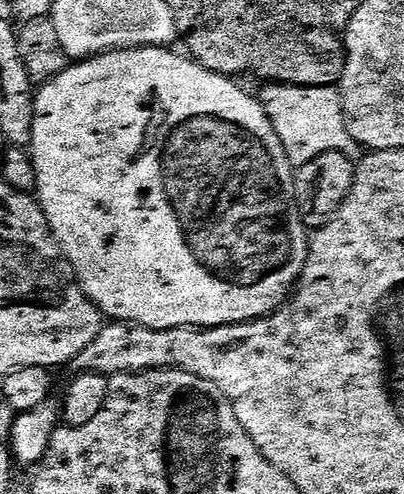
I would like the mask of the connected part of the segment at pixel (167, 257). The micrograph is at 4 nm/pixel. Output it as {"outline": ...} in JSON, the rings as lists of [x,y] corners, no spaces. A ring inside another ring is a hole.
{"outline":[[[139,46],[133,50],[109,50],[107,54],[97,54],[94,58],[75,61],[67,65],[66,70],[60,76],[56,76],[50,82],[45,83],[34,95],[34,123],[32,124],[32,140],[28,147],[28,153],[32,164],[36,168],[36,184],[38,185],[36,197],[41,206],[44,216],[48,220],[50,230],[58,241],[62,253],[70,264],[78,285],[86,295],[98,306],[107,319],[115,322],[125,322],[131,326],[147,326],[150,330],[171,330],[172,328],[209,328],[212,326],[231,326],[241,322],[254,322],[258,318],[265,318],[267,314],[273,314],[283,302],[287,301],[288,295],[298,285],[298,277],[306,263],[306,251],[308,249],[308,231],[306,225],[300,220],[300,212],[296,212],[296,200],[294,199],[294,170],[290,165],[288,156],[284,152],[284,144],[280,136],[276,136],[274,126],[266,109],[262,107],[257,97],[249,98],[238,87],[239,83],[232,78],[226,78],[222,74],[213,74],[212,71],[203,68],[200,63],[189,57],[177,58],[175,51],[170,48],[158,46]]]}

